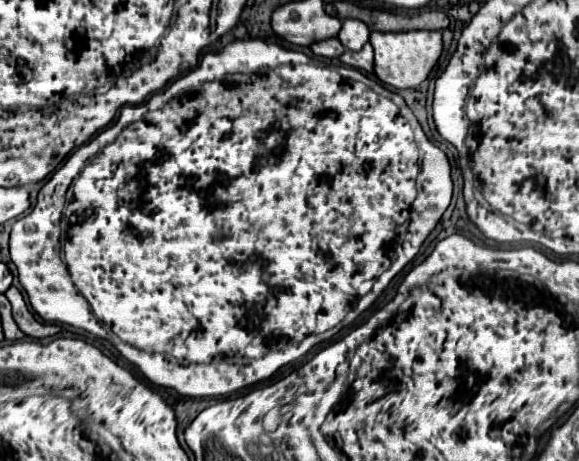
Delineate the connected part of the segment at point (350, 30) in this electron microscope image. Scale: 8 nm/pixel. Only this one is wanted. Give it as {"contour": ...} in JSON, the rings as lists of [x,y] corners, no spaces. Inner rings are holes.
{"contour":[[[344,19],[342,21],[342,29],[338,33],[338,39],[342,41],[342,45],[350,51],[358,51],[362,49],[364,43],[368,43],[370,37],[370,29],[358,21],[358,19]]]}

